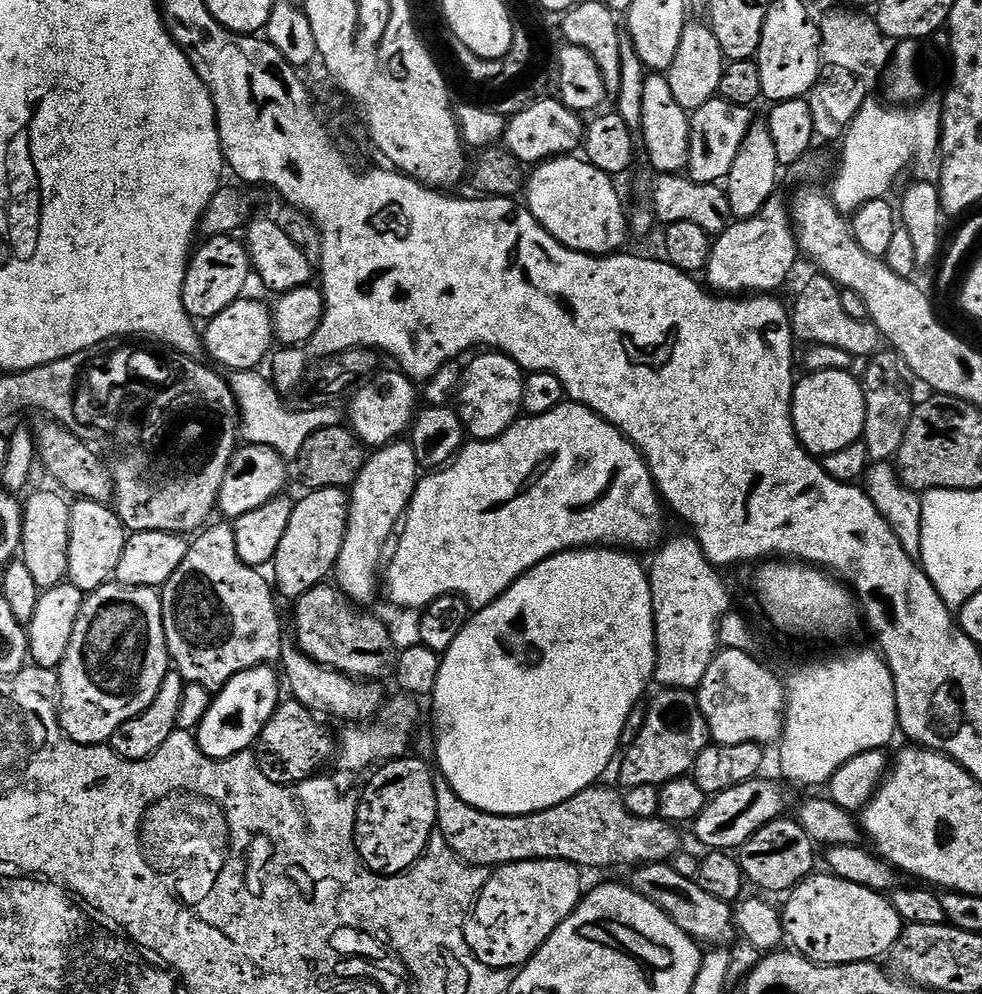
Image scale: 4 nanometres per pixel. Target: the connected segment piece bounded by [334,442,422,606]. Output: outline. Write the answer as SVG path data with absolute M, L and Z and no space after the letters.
M397 442L375 449L365 459L364 469L352 484L348 525L334 569L334 580L341 592L361 606L368 606L376 596L376 587L379 584L381 587L382 565L386 560L384 547L392 535L392 539L397 535L398 525L408 511L421 476L422 469L416 461L411 443Z

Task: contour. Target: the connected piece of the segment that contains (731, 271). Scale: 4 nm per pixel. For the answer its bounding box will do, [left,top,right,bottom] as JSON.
[706,198,798,298]

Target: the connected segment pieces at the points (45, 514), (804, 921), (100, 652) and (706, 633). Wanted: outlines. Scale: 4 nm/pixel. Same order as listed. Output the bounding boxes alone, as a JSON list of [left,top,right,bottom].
[[19,492,72,590],[782,874,906,964],[58,582,170,745],[648,534,731,691]]

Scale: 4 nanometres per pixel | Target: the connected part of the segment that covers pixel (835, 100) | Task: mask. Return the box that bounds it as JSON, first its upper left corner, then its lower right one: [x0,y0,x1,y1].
[808,8,890,139]

